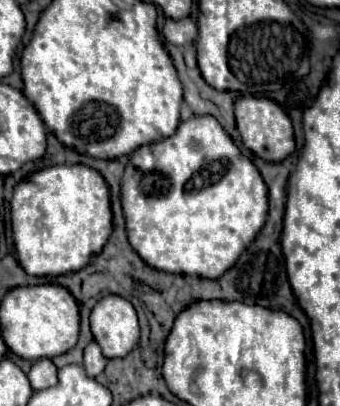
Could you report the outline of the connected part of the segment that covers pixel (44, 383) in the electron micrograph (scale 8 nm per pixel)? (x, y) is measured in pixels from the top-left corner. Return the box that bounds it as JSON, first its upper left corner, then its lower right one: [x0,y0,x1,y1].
[28,358,58,390]

